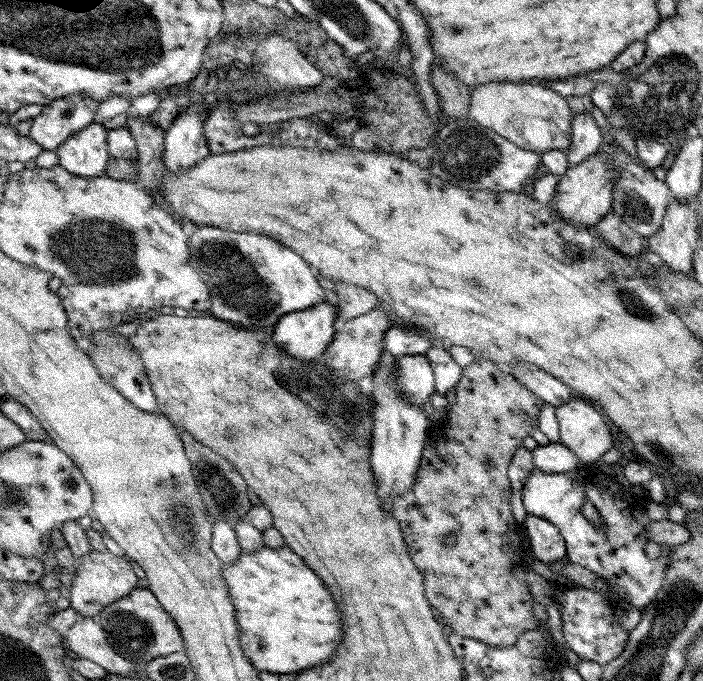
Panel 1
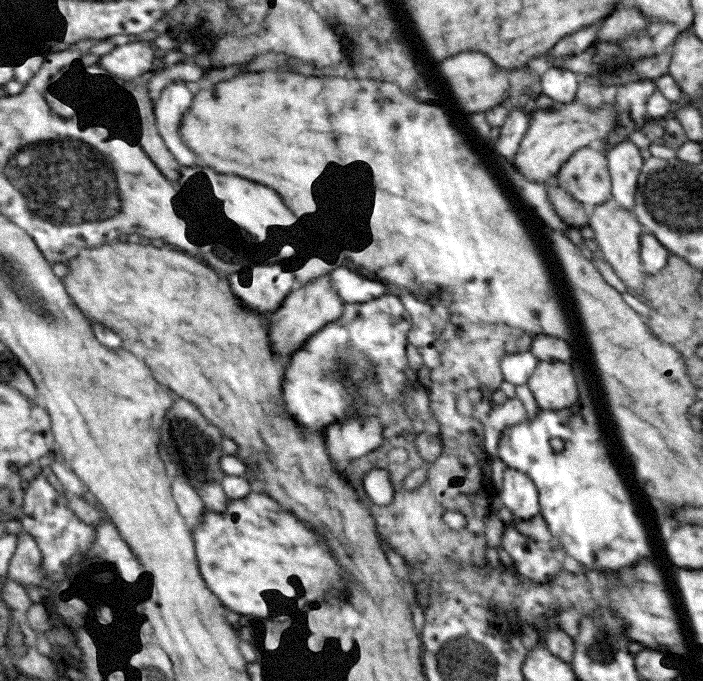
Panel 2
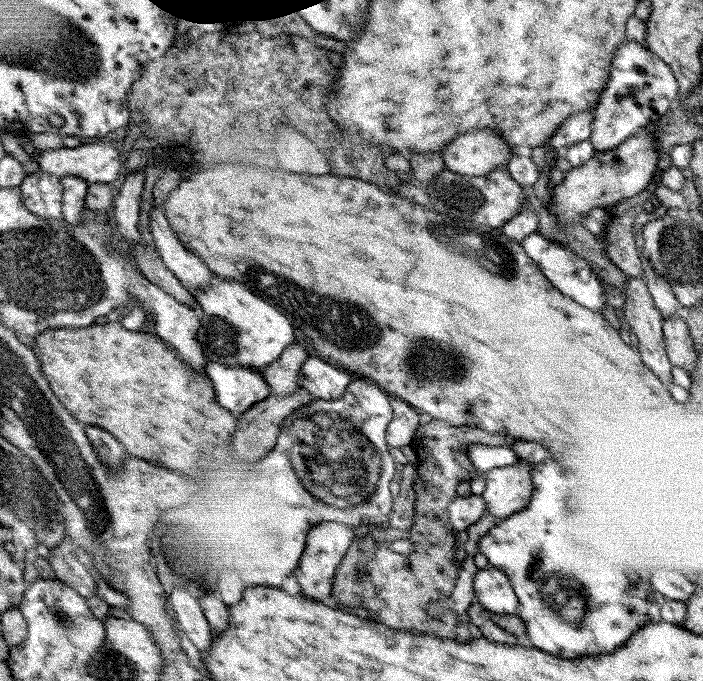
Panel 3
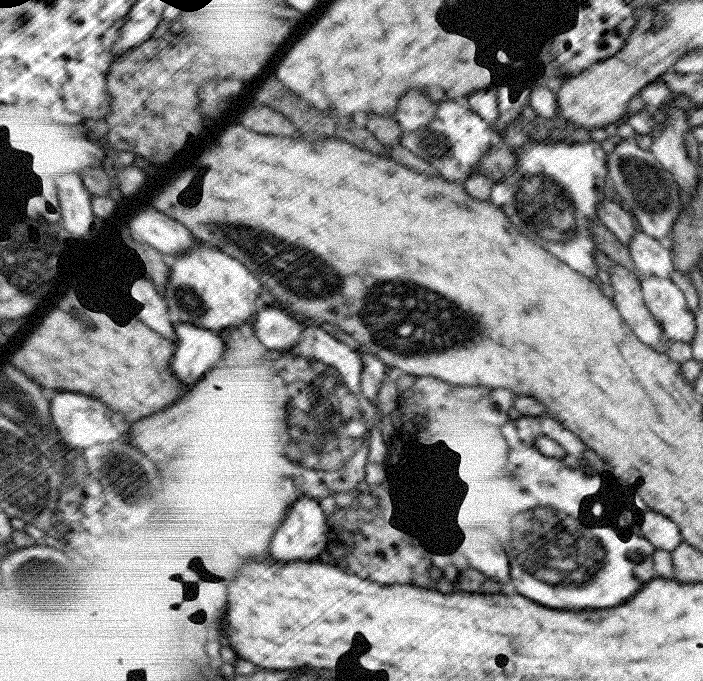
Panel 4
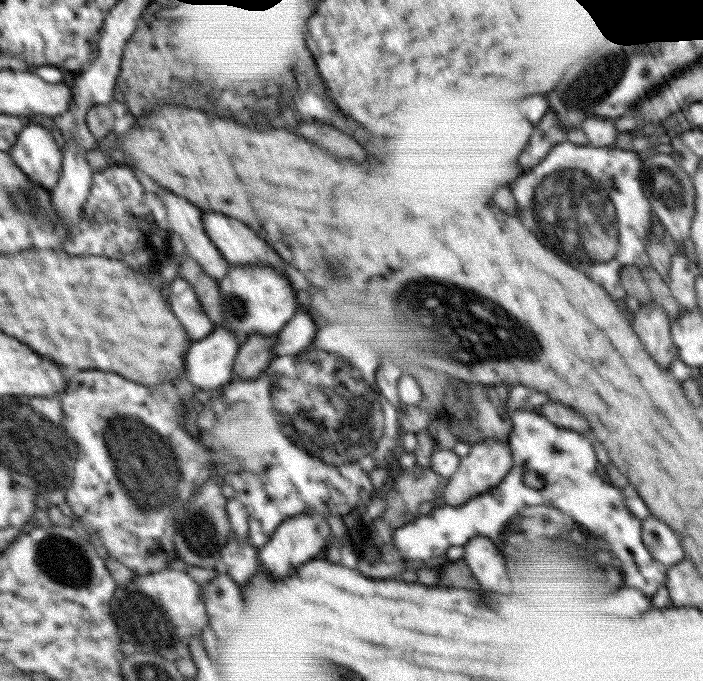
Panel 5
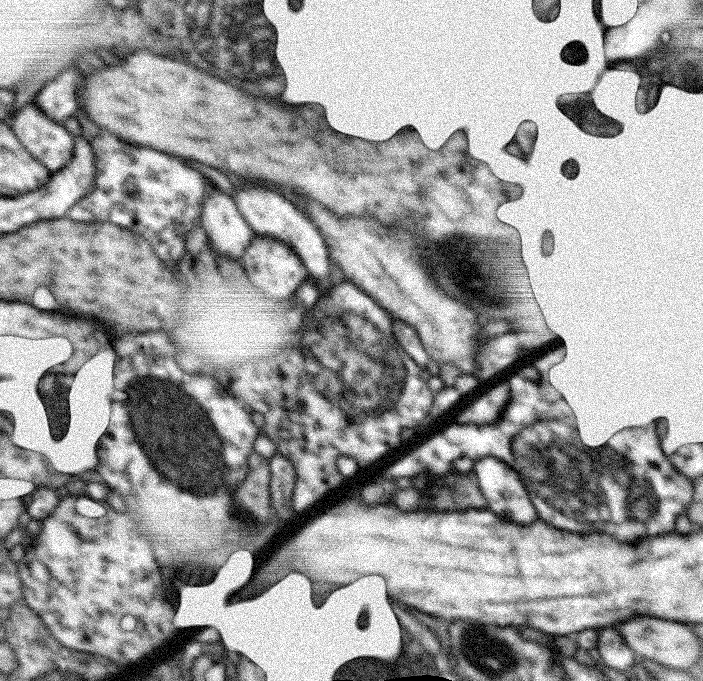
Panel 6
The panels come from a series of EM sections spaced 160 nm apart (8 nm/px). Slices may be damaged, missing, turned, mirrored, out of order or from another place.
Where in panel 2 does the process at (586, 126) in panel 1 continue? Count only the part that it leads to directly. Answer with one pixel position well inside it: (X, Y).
(509, 142)

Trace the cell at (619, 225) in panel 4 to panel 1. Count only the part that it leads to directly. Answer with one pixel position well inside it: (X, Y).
(641, 199)

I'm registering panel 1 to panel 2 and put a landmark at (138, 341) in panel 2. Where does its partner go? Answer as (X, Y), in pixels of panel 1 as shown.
(171, 405)

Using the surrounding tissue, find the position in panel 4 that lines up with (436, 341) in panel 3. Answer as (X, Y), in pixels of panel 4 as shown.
(411, 293)

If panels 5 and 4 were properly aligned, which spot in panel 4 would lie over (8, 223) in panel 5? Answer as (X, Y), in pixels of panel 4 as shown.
(7, 278)

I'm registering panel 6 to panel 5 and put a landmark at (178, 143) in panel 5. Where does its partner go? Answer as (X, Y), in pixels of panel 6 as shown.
(184, 101)

